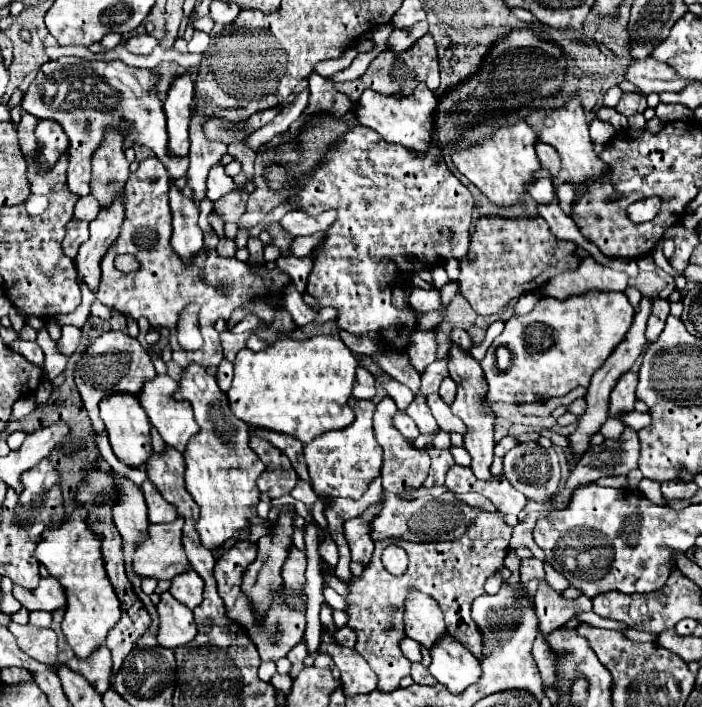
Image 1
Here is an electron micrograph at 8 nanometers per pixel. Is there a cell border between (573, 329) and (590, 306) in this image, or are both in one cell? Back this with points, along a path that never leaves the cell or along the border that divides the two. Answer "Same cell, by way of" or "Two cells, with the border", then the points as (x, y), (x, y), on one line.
Same cell, by way of (573, 324), (584, 322)

